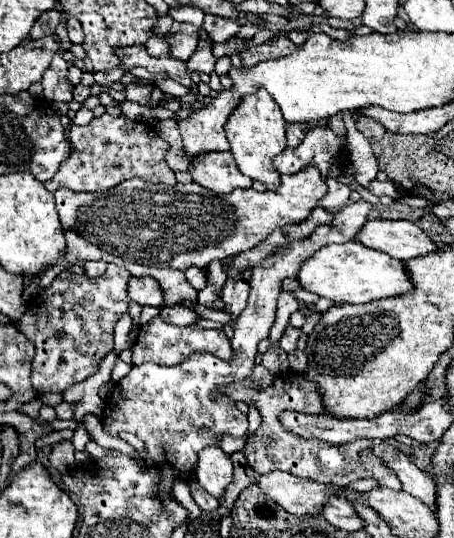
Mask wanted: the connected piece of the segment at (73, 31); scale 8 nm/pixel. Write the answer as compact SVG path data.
M68 17L68 37L72 43L84 43L84 33L82 33L82 25L78 25L78 19Z

